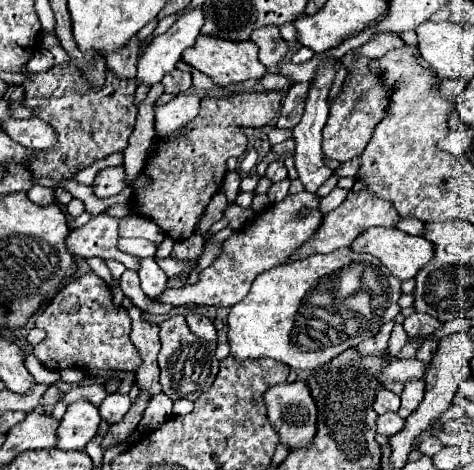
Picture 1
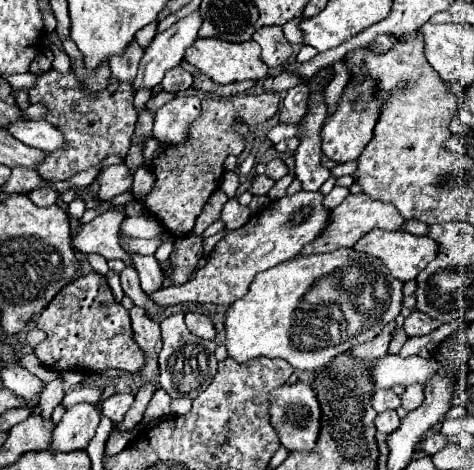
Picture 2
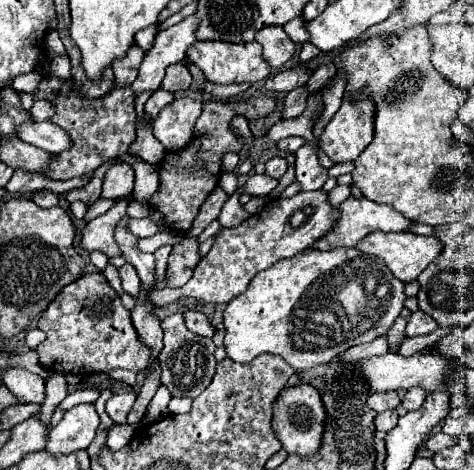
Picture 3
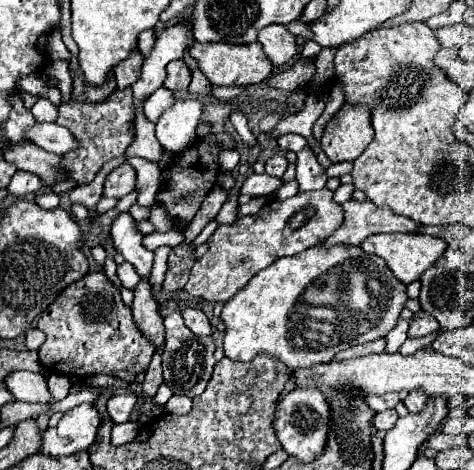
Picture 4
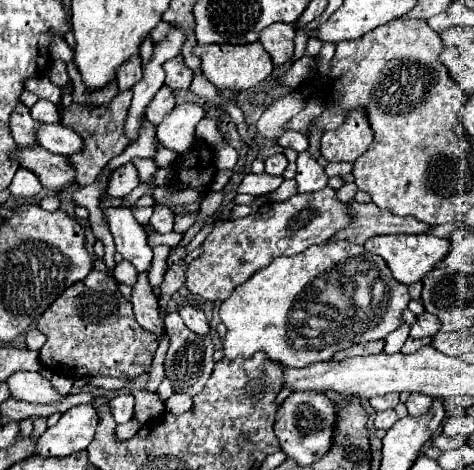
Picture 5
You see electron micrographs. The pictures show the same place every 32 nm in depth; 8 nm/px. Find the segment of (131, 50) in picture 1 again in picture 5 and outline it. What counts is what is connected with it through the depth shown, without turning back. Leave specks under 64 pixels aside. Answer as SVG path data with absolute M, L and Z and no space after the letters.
M136 56L130 58L116 70L116 78L120 90L130 90L138 80L142 80L142 62Z

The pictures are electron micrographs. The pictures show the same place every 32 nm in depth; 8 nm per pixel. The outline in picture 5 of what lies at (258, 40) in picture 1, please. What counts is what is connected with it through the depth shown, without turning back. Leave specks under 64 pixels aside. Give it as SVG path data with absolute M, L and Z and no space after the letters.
M270 24L260 32L260 42L270 54L274 66L286 64L294 54L294 28L292 24Z

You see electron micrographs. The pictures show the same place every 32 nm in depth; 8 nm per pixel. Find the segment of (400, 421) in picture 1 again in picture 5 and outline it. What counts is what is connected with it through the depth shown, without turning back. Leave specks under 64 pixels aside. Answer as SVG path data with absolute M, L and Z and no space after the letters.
M384 410L384 412L378 412L378 414L376 414L374 426L388 430L388 428L392 428L392 424L394 424L396 420L398 420L398 416L396 416L394 410Z

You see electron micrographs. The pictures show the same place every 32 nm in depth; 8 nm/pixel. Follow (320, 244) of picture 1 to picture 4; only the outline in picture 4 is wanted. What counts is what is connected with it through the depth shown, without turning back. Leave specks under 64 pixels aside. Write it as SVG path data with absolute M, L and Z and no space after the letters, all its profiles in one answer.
M354 198L342 204L344 208L344 222L342 226L322 242L322 246L336 246L336 244L350 244L358 246L372 234L378 232L416 232L420 226L412 218L404 218L388 208L380 208L370 200L358 202Z

